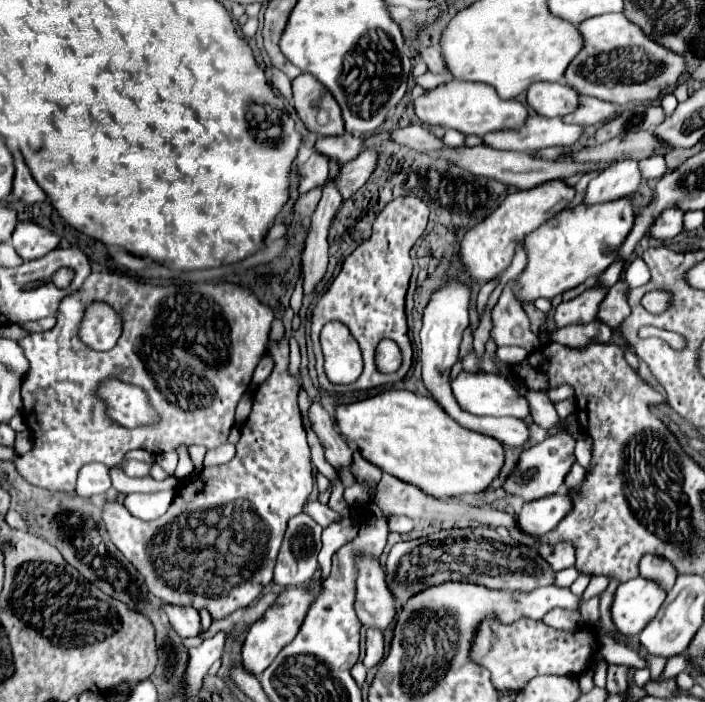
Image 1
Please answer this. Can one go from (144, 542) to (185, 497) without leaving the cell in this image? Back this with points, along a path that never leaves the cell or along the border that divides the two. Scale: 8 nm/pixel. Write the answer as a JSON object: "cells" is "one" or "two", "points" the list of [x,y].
{"cells":"one","points":[[148,533],[184,504]]}

